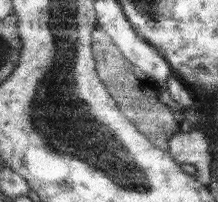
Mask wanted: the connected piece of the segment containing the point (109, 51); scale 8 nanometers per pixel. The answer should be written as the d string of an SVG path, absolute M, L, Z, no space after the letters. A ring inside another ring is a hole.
M98 21L92 30L92 53L96 61L97 75L108 94L115 99L118 109L121 109L122 113L136 126L136 129L142 132L155 146L167 150L168 139L178 129L183 129L183 125L178 121L178 115L158 100L158 95L161 92L158 85L155 85L142 70L126 60L126 57L121 54Z

